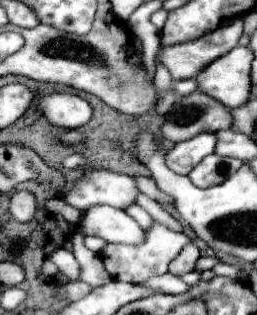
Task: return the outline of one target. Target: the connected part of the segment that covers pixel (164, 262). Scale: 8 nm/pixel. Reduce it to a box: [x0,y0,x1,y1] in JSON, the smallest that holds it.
[103,223,189,283]

